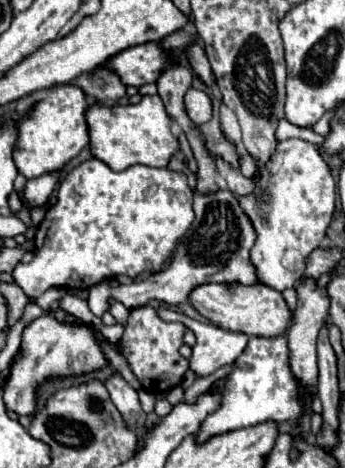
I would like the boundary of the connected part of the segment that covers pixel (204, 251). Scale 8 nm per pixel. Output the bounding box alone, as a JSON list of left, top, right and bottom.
[87,190,257,316]

